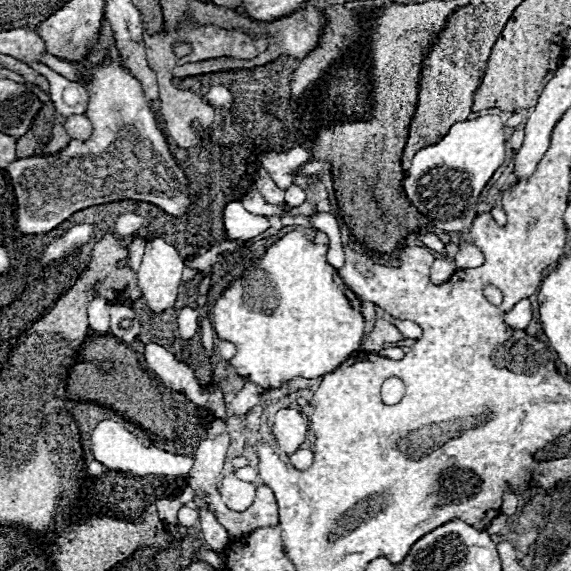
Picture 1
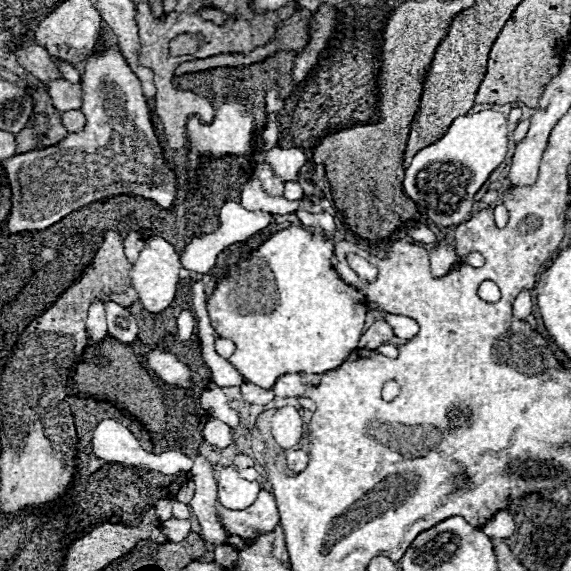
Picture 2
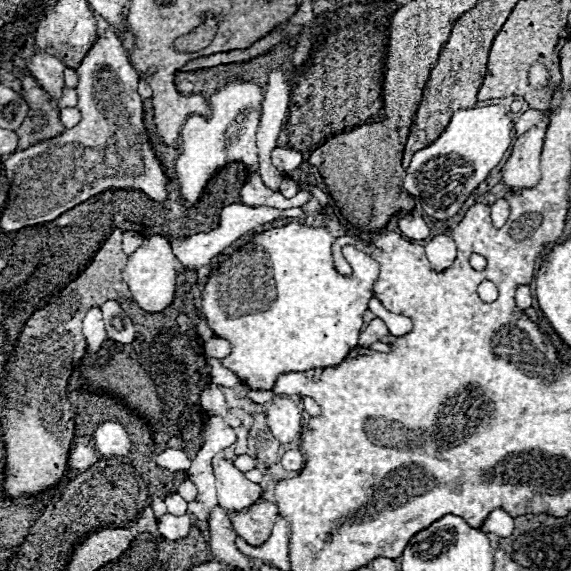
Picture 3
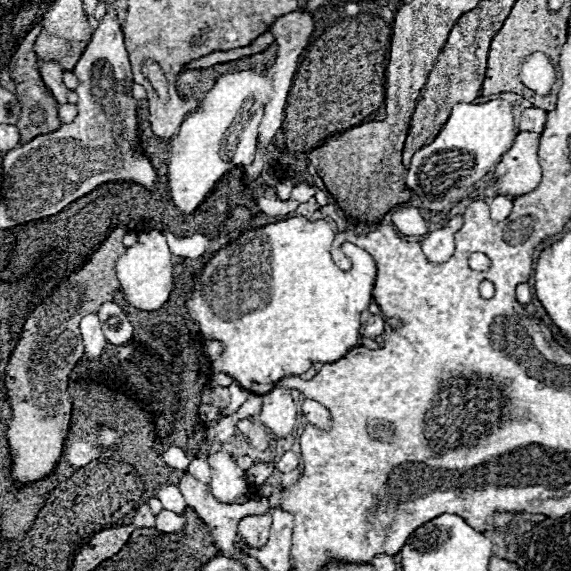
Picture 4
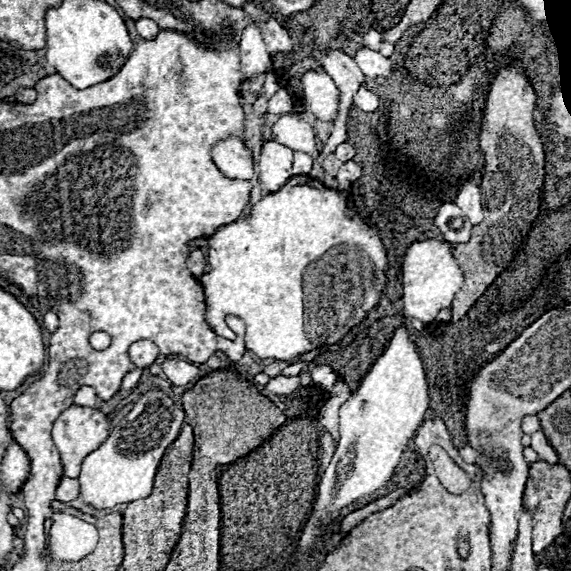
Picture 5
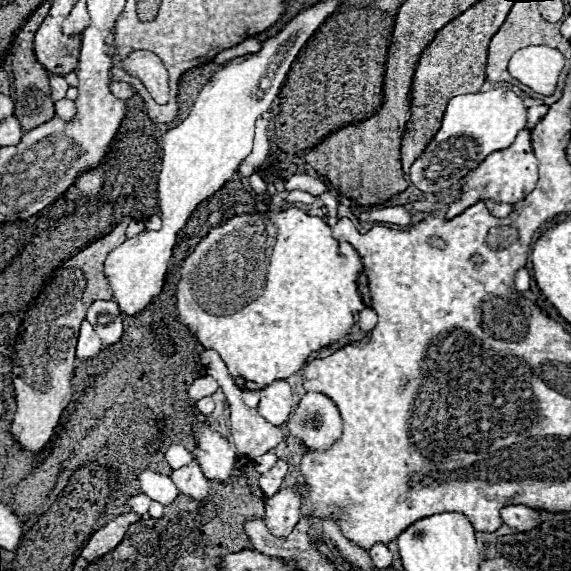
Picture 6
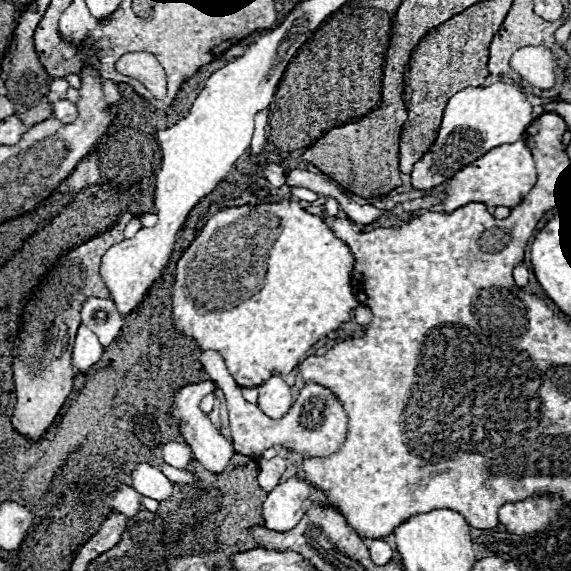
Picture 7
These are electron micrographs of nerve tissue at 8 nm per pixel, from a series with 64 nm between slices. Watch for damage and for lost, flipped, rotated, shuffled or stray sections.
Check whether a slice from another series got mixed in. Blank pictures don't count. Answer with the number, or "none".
none

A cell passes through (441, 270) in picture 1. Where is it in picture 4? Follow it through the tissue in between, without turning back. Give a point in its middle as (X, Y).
(439, 246)

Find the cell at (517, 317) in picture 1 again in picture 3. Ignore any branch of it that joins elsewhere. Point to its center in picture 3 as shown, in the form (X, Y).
(523, 298)

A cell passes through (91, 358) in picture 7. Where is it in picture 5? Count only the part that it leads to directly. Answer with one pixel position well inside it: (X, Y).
(469, 199)

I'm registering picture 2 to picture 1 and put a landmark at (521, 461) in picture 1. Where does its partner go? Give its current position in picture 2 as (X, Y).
(521, 461)

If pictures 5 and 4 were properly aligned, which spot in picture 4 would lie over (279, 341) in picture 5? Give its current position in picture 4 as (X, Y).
(301, 232)

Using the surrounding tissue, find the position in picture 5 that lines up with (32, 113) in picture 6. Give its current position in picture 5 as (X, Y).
(563, 416)

